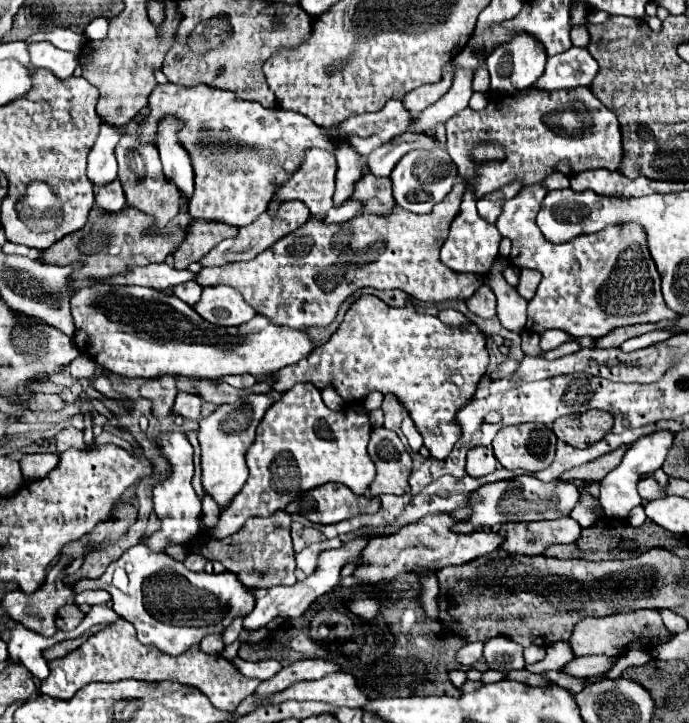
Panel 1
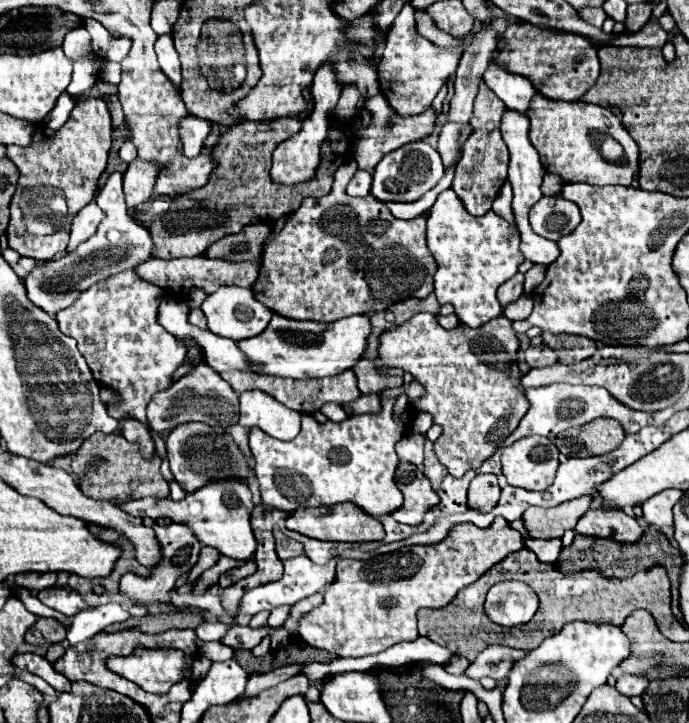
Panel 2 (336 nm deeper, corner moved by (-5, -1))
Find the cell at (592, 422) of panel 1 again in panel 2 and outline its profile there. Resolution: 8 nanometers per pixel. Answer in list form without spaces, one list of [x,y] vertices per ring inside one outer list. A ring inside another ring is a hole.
[[[596,419],[582,427],[572,427],[556,437],[556,447],[568,457],[604,455],[624,439],[622,425],[614,419]]]

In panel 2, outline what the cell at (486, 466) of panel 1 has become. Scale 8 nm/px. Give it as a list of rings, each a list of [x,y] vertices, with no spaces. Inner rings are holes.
[[[480,473],[472,479],[468,487],[468,505],[480,511],[490,511],[500,497],[498,477],[494,473]]]

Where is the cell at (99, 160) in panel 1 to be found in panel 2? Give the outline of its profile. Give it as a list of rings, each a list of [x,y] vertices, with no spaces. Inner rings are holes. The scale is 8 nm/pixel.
[[[92,199],[82,211],[78,211],[78,215],[76,215],[74,221],[72,221],[68,251],[76,249],[82,241],[90,239],[104,217],[106,217],[106,215],[102,215],[102,209],[96,205],[96,199]]]

